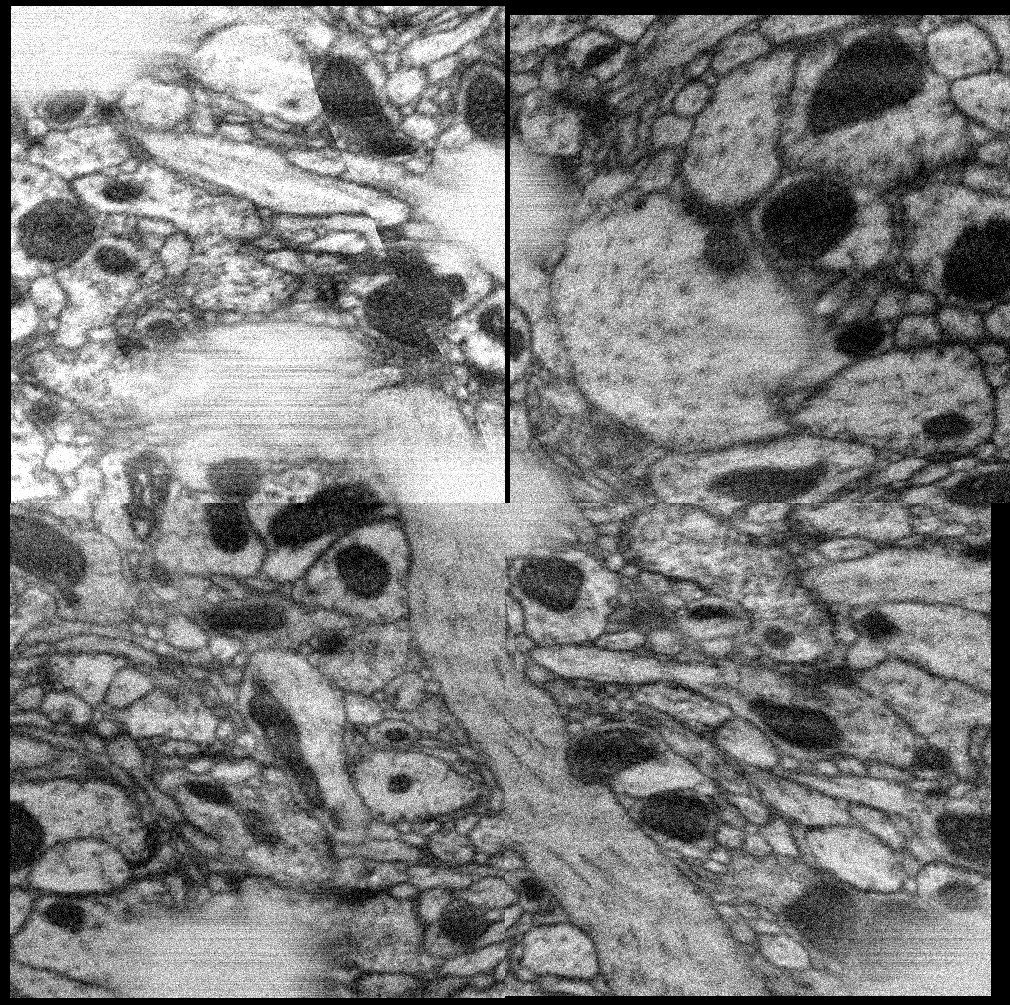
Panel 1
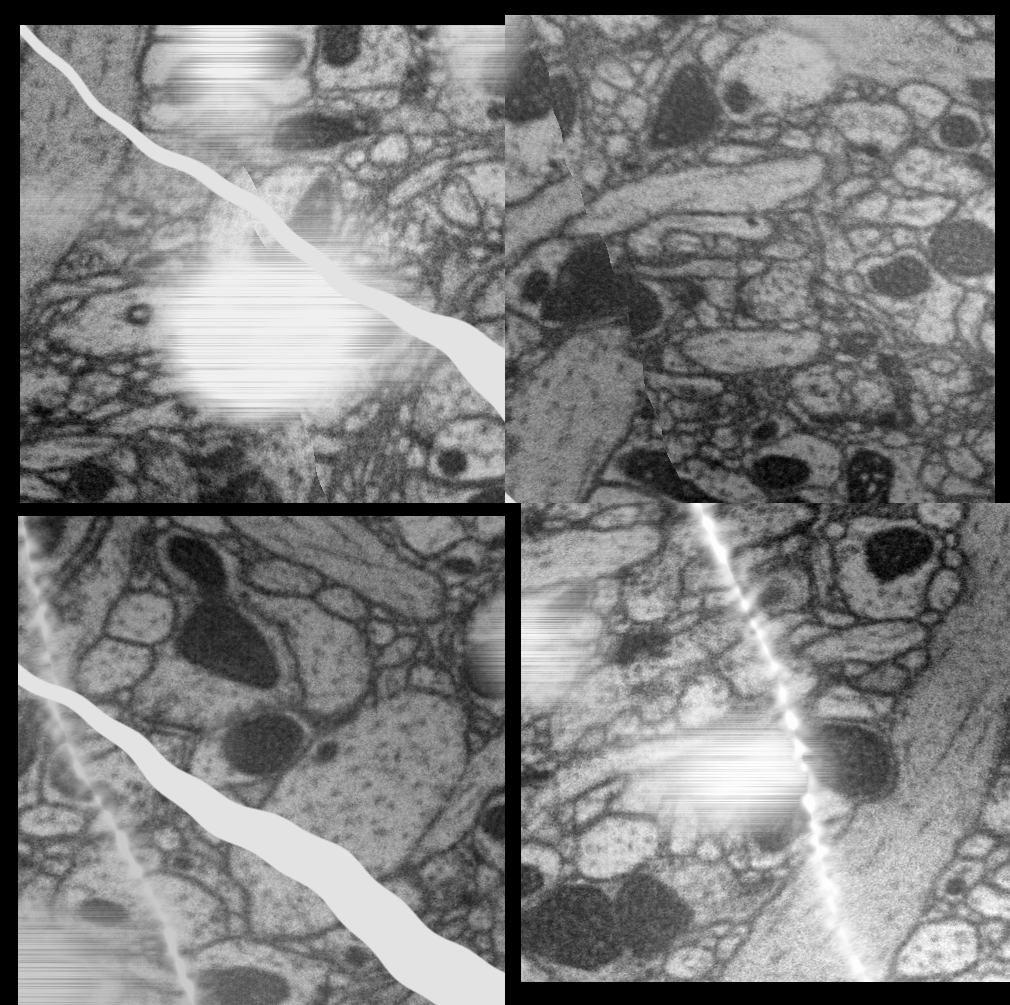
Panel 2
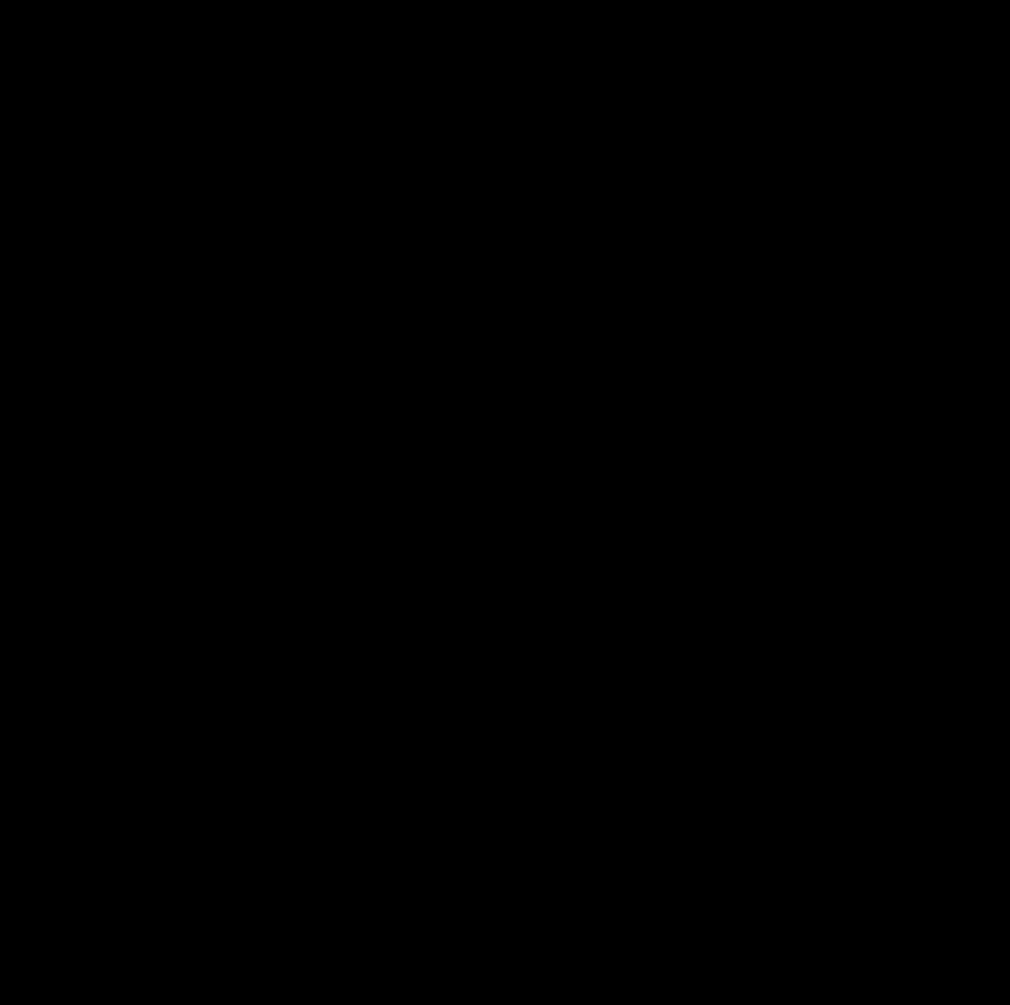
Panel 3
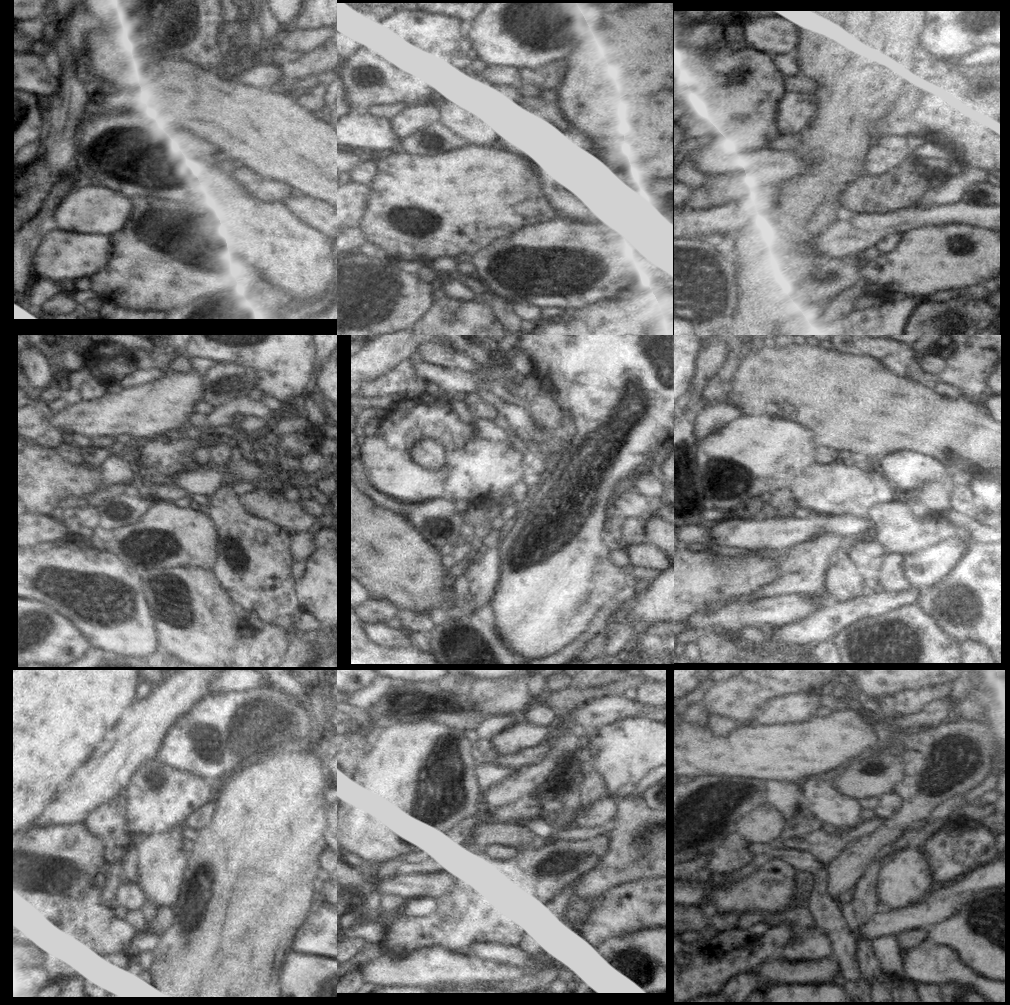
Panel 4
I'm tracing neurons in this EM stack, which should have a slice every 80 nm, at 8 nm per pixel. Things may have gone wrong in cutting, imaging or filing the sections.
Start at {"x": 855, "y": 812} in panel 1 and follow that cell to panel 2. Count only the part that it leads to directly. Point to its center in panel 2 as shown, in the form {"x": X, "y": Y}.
{"x": 594, "y": 804}

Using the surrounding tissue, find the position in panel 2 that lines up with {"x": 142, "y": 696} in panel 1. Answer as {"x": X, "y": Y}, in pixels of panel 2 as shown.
{"x": 439, "y": 214}

